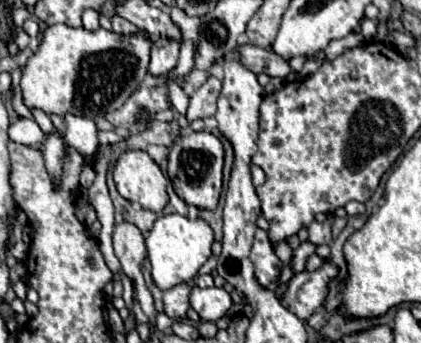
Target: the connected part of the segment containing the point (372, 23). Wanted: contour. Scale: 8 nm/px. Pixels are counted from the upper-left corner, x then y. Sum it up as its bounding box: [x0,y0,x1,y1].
[360,18,377,41]

